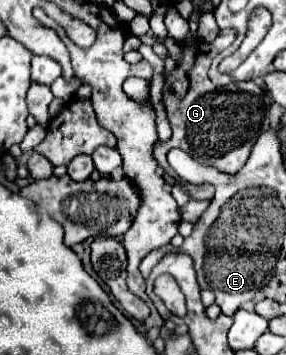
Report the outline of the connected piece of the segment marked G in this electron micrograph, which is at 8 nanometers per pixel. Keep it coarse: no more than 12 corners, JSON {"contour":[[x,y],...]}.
{"contour":[[220,31],[212,49],[180,43],[164,71],[162,105],[172,147],[234,175],[270,125],[254,81],[212,85],[212,59],[236,39]]}

